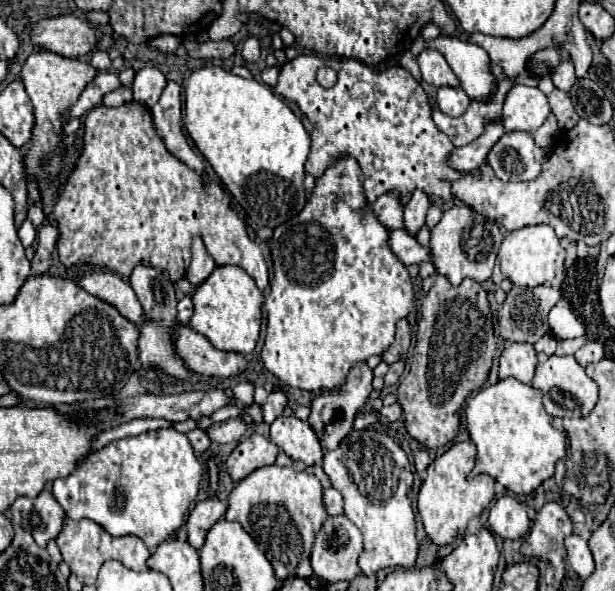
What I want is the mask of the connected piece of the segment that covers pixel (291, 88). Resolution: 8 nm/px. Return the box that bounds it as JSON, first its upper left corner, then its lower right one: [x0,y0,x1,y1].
[274,55,462,203]

